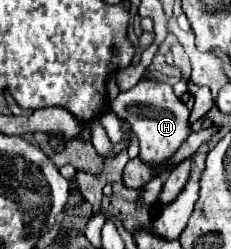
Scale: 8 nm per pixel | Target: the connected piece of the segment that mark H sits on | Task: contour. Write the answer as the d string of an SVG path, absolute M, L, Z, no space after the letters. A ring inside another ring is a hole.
M142 82L142 86L134 86L128 92L120 92L120 96L110 102L110 108L120 120L130 122L132 132L140 140L140 158L146 164L164 164L188 138L190 110L166 82Z

